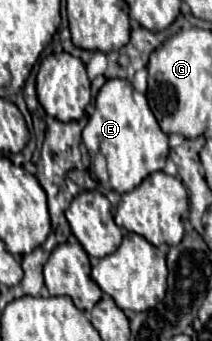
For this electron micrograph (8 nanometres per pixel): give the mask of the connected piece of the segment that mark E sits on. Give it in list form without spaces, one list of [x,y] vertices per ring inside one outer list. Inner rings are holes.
[[[111,78],[103,84],[95,98],[95,110],[83,130],[83,144],[87,146],[91,160],[95,160],[97,154],[105,156],[111,190],[125,194],[149,174],[163,170],[169,154],[167,142],[169,138],[161,132],[151,114],[145,94],[133,90],[133,86],[123,78]]]

